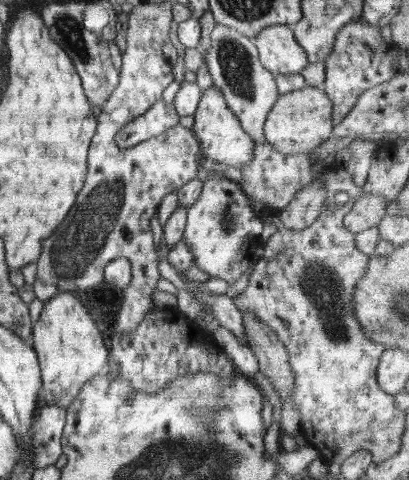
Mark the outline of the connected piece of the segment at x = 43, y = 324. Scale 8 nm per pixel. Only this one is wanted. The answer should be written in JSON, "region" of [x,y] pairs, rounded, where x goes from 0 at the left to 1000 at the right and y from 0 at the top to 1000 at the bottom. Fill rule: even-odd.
{"region":[[[174,610],[149,613],[110,631],[78,683],[76,719],[100,775],[98,829],[120,846],[164,850],[213,794],[252,777],[269,733],[222,654]]]}

